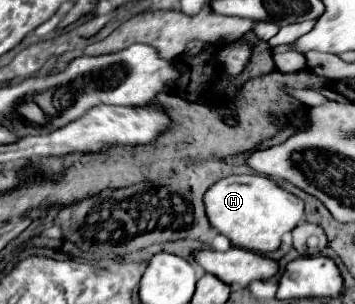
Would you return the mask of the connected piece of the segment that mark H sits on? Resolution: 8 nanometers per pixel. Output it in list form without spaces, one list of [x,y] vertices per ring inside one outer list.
[[[256,173],[219,179],[205,191],[203,205],[207,219],[211,219],[211,227],[217,233],[229,237],[231,245],[255,253],[275,251],[281,245],[281,235],[297,227],[303,219],[301,199],[275,185],[269,177]]]

